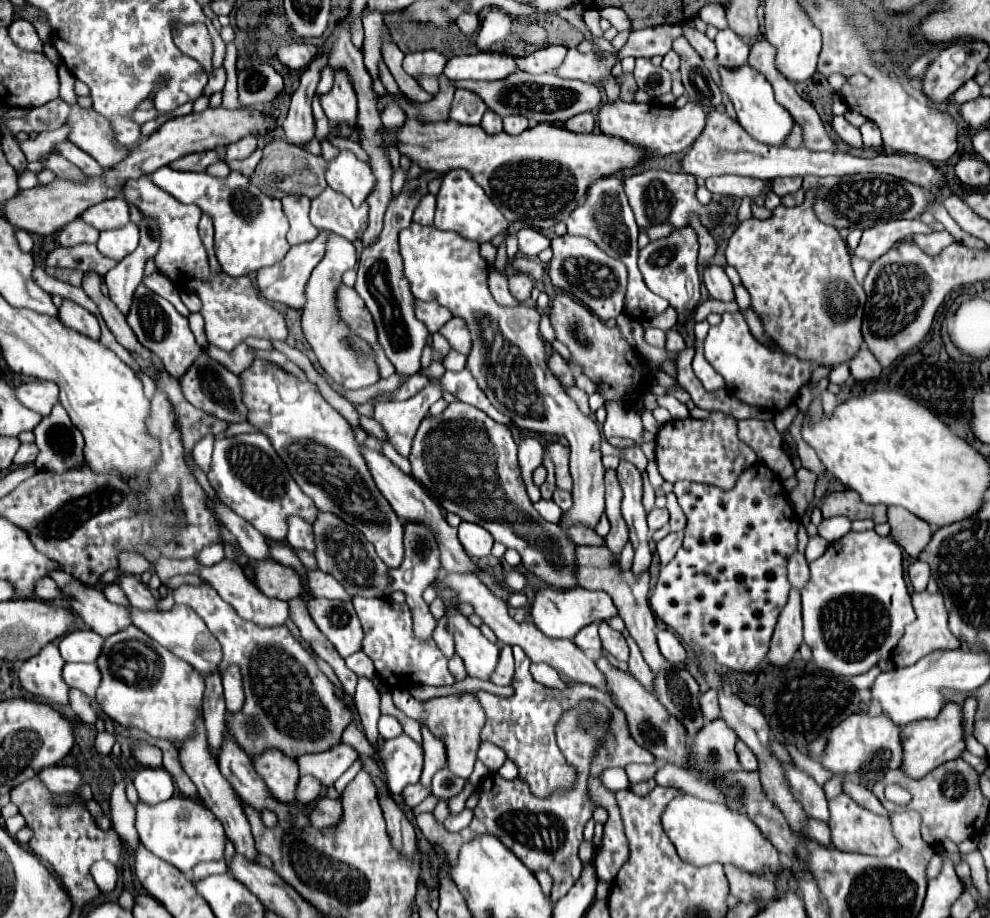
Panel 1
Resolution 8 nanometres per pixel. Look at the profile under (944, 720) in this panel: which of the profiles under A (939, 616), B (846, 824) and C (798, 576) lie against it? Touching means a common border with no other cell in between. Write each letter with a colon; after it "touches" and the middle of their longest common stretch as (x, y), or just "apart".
A: apart
B: apart
C: apart

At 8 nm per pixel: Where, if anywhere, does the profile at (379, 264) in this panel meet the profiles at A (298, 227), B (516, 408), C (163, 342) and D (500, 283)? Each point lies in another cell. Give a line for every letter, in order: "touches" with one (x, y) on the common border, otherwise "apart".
A: apart
B: touches (402, 261)
C: apart
D: apart

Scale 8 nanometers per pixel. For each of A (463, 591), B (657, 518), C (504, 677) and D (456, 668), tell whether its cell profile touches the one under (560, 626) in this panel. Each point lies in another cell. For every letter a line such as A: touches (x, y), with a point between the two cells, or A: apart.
A: touches (546, 634)
B: apart
C: apart
D: apart

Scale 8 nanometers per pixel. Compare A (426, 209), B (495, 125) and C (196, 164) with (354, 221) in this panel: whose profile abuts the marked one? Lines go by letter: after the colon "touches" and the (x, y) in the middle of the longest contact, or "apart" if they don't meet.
A: apart
B: apart
C: apart

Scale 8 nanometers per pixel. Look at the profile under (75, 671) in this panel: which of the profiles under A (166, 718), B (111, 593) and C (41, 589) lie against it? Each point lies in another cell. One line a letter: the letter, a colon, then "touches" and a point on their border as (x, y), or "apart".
A: touches (100, 678)
B: apart
C: apart

